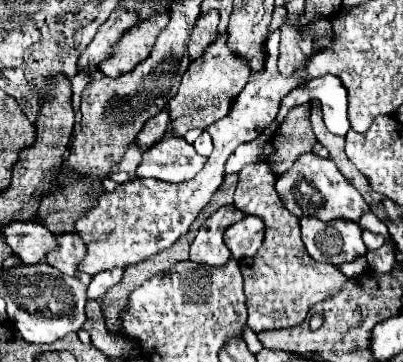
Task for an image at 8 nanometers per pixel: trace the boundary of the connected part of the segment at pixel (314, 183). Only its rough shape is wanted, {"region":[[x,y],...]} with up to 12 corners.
{"region":[[312,152],[276,182],[298,218],[356,222],[364,198]]}

